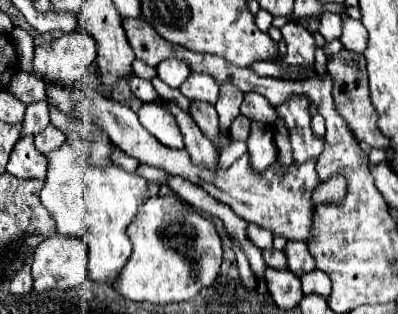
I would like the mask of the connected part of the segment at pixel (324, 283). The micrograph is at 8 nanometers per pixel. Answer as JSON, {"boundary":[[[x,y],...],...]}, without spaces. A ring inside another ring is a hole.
{"boundary":[[[312,271],[300,277],[304,293],[322,293],[324,297],[330,293],[330,279],[322,271]]]}

